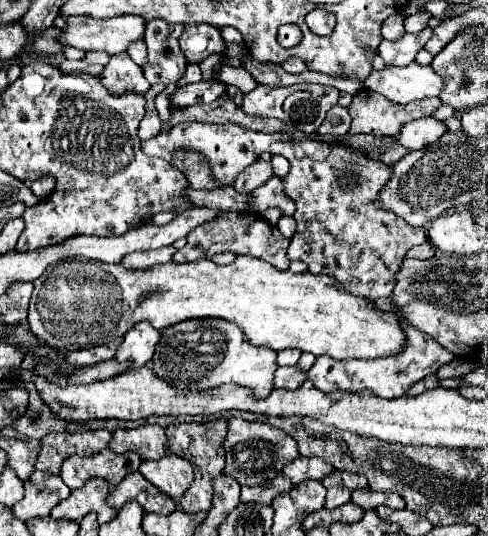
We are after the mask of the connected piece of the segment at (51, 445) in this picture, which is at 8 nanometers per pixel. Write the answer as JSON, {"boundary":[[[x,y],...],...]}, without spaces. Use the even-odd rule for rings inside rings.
{"boundary":[[[107,429],[81,431],[81,433],[47,433],[41,437],[41,449],[35,467],[41,471],[57,473],[69,455],[95,455],[109,445],[111,433]]]}

